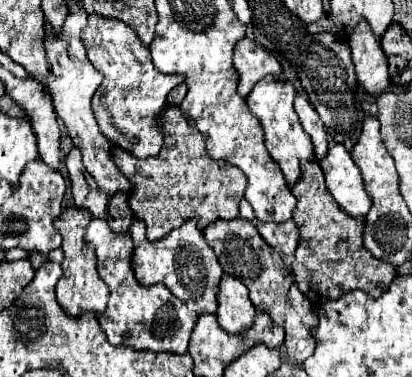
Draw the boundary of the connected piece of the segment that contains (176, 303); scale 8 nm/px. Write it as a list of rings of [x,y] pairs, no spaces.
[[[92,220],[86,228],[86,242],[96,242],[94,248],[98,258],[98,274],[110,288],[110,302],[106,310],[98,316],[98,322],[108,336],[108,342],[114,346],[130,346],[136,350],[186,354],[198,314],[190,310],[182,300],[174,298],[164,286],[156,284],[146,288],[138,284],[130,266],[134,250],[130,234],[116,234],[110,230],[106,220]]]

